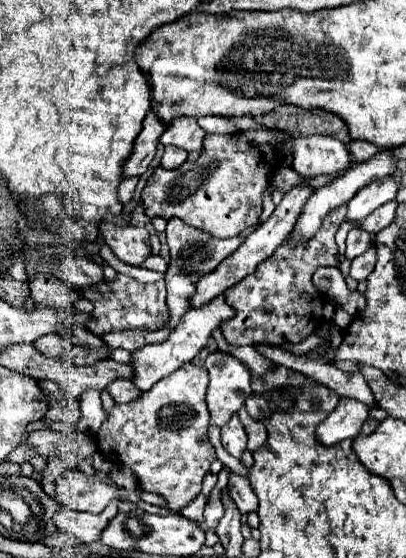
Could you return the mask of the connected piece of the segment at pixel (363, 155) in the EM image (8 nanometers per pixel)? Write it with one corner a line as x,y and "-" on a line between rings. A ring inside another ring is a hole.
356,140
356,142
350,142
350,150
352,150
352,154
354,154
360,162
364,162
364,160
372,158
372,154
376,154
378,148
376,148
374,144
370,144
370,142

